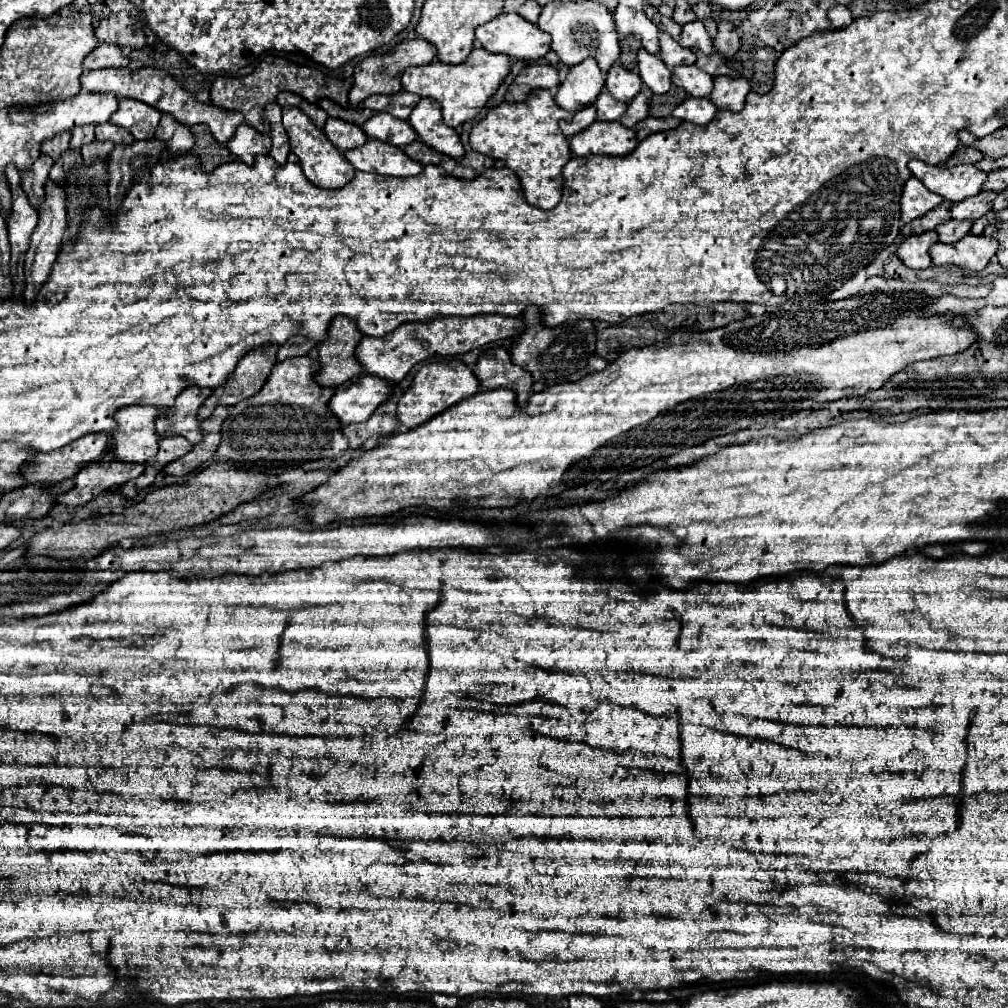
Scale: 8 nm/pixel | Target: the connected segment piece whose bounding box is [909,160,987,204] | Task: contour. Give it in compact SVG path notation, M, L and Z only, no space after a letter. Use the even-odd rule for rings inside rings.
M921 160L909 162L909 170L919 178L931 192L943 196L949 202L961 202L981 192L987 174L977 170L973 164L961 164L953 168L929 166Z

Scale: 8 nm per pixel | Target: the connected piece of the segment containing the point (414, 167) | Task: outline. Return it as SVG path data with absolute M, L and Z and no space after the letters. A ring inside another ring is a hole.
M367 140L365 146L345 152L345 158L357 170L375 172L383 176L407 178L407 176L417 176L423 172L423 166L419 162L413 162L411 158L405 158L401 148L381 140Z

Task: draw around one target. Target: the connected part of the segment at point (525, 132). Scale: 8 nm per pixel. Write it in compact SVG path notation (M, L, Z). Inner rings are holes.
M533 90L521 104L503 102L491 108L489 114L473 126L469 144L479 154L503 160L521 178L527 202L549 210L561 202L563 166L571 160L569 138L559 130L561 118L573 118L573 114L555 104L551 90Z

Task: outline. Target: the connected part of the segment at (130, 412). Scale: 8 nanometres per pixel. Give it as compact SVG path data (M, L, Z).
M153 406L121 408L115 414L115 420L119 424L119 430L113 434L115 456L123 462L147 462L149 458L153 458L159 448L155 420L165 412L165 408Z

